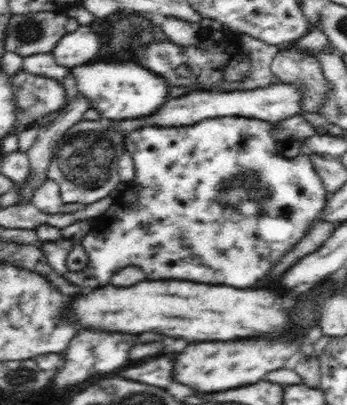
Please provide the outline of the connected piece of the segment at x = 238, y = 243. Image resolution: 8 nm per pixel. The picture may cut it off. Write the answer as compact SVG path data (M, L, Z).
M217 117L203 119L198 123L182 127L146 126L130 131L124 138L125 149L134 160L136 175L132 181L126 183L127 188L114 194L114 202L106 213L94 218L91 230L82 239L60 238L54 242L42 242L38 247L42 249L52 269L74 285L80 287L98 287L108 285L110 277L118 270L128 266L140 268L145 273L145 279L150 281L184 280L196 283L212 283L212 285L230 285L230 287L252 287L260 279L264 279L272 267L280 261L287 251L290 251L308 232L314 219L325 208L326 190L312 160L302 153L293 158L283 156L276 149L272 130L276 125L266 120L245 117Z

